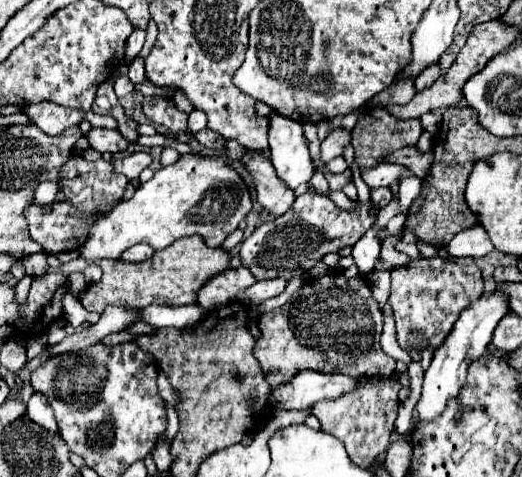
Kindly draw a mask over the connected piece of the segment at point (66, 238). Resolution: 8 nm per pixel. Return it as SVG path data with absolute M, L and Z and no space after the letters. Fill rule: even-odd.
M71 156L63 166L61 166L61 174L59 174L59 182L57 182L57 196L55 202L49 206L39 206L39 204L29 204L27 210L23 212L23 216L29 222L29 234L35 242L41 244L43 252L47 254L59 254L63 250L77 250L85 240L87 240L87 226L91 222L95 222L95 218L99 218L99 214L103 214L103 210L109 210L111 206L115 206L115 202L119 202L123 198L123 190L127 186L127 178L123 178L123 174L113 172L113 164L105 162L105 160L97 160L97 162L87 162L81 156Z

